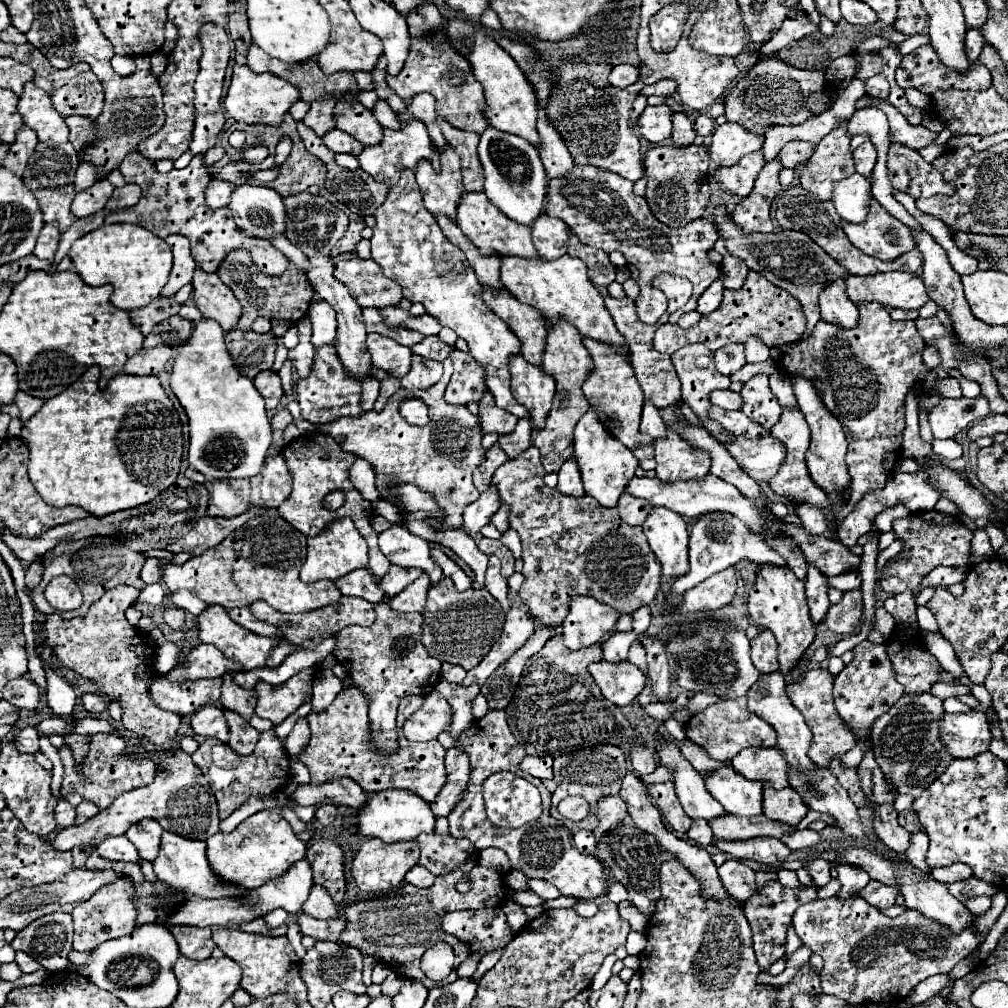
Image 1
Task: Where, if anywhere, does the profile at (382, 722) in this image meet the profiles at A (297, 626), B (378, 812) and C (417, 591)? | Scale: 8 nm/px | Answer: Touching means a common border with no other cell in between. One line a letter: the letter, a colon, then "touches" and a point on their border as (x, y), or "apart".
A: touches (360, 625)
B: apart
C: touches (401, 611)

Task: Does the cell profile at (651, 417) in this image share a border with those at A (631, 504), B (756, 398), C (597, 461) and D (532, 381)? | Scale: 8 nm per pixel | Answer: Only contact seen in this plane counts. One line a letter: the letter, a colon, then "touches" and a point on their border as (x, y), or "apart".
A: apart
B: apart
C: apart
D: apart

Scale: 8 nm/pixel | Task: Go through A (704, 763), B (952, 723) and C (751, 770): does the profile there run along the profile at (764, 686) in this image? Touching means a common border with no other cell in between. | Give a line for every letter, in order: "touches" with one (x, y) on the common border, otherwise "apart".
A: apart
B: apart
C: touches (783, 755)

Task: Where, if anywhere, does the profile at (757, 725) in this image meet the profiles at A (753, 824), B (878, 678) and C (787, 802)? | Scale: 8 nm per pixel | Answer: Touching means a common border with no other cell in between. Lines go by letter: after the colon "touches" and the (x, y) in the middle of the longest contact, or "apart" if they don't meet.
A: apart
B: apart
C: apart

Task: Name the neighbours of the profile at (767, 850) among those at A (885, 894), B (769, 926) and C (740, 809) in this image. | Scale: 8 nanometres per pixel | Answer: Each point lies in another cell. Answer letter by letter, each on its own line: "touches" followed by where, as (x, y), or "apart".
A: apart
B: apart
C: apart

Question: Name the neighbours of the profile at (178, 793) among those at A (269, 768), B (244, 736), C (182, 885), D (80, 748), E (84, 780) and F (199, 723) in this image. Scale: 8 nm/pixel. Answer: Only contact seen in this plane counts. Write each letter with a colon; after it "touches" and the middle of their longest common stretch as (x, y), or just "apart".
A: touches (209, 785)
B: apart
C: touches (183, 836)
D: apart
E: touches (130, 789)
F: apart

